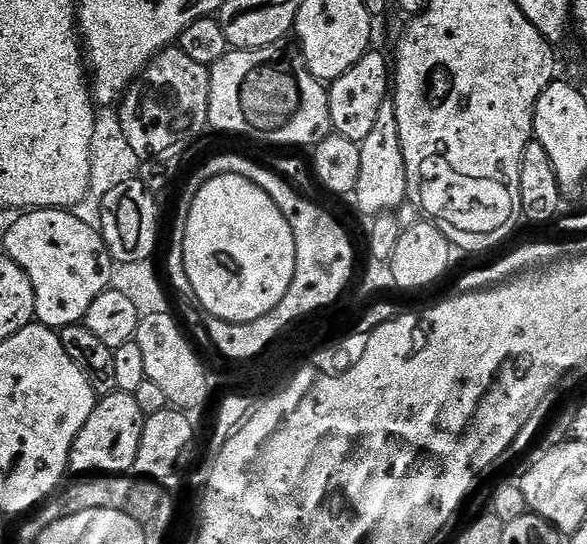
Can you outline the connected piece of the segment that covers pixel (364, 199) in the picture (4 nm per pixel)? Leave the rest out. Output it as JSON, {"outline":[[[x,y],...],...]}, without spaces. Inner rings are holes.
{"outline":[[[393,104],[380,107],[380,115],[376,119],[372,131],[358,146],[360,151],[360,175],[352,194],[354,205],[366,216],[373,219],[382,213],[394,213],[402,204],[407,204],[406,164],[400,147],[400,135],[396,127]]]}

